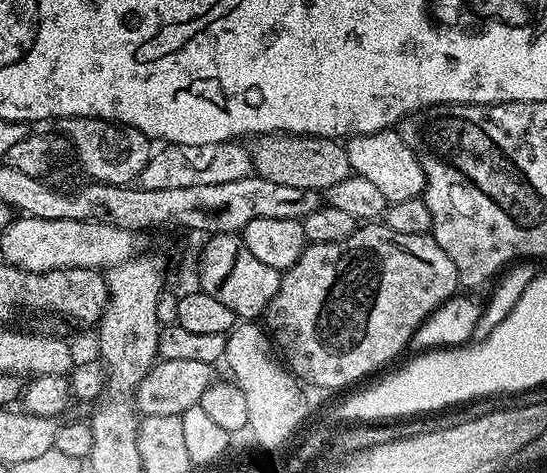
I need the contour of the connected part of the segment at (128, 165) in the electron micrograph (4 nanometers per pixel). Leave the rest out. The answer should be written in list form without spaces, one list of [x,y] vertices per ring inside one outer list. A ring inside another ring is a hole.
[[[58,118],[55,126],[67,139],[68,145],[77,153],[83,169],[94,182],[112,186],[128,186],[136,183],[151,155],[151,139],[133,126],[119,126],[104,122],[101,118]]]

